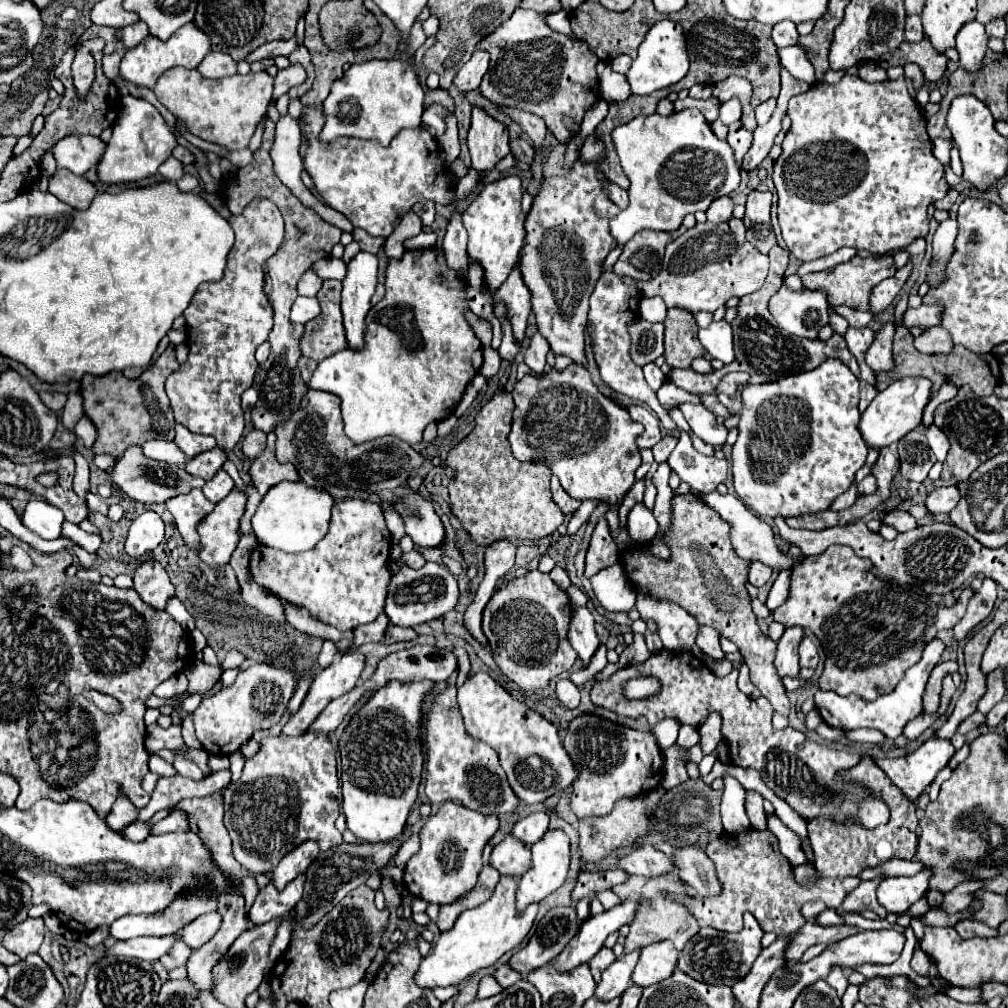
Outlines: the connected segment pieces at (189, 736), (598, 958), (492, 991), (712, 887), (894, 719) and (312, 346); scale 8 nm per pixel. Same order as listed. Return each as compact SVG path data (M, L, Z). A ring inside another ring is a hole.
M187 714L185 720L183 720L183 740L189 748L199 748L199 750L203 748L201 742L197 742L197 738L195 738L195 728L193 728L193 716L191 714Z
M603 946L603 950L599 950L599 952L593 956L593 960L591 960L591 974L593 974L595 982L599 982L601 972L603 972L613 960L615 960L613 950L611 950L611 948L605 948L605 946Z
M485 976L483 980L481 980L481 984L479 984L479 994L477 994L477 998L489 998L489 996L495 996L497 992L501 992L503 988L501 988L501 984L493 978L493 976Z
M679 846L673 856L679 878L699 896L717 896L721 884L715 878L715 866L697 846Z
M933 640L925 646L923 650L923 656L921 660L911 666L903 680L895 686L893 692L877 698L877 700L865 700L857 694L847 694L847 696L839 696L837 692L823 692L823 690L817 690L815 692L815 704L817 704L817 710L823 718L825 724L829 726L835 726L835 728L841 728L841 730L855 730L855 728L873 728L873 730L879 730L883 732L887 738L895 740L897 736L903 734L903 728L909 720L913 720L917 714L923 712L923 706L921 706L921 696L925 692L925 684L927 684L927 678L931 674L931 670L937 666L939 662L939 656L943 652L943 644L939 640Z
M325 280L323 288L317 294L317 300L321 304L321 314L305 324L305 334L301 338L303 356L321 362L331 354L345 350L347 342L341 322L339 298L341 298L341 282Z

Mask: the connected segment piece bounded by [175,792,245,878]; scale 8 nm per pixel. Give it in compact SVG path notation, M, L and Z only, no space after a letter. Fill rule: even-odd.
M213 792L205 798L187 798L181 800L175 808L183 810L189 820L189 828L211 848L211 856L217 866L233 876L243 878L243 866L233 858L231 838L223 826L223 796L221 792Z

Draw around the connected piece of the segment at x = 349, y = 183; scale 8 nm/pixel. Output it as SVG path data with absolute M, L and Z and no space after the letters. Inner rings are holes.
M305 106L299 116L299 122L303 124L301 132L307 140L305 170L313 178L315 190L329 208L347 216L355 228L363 228L371 236L387 238L397 228L397 222L401 222L403 214L407 214L417 202L433 200L435 204L443 206L455 202L455 180L449 178L449 168L439 166L439 144L429 134L429 130L423 130L423 126L405 128L391 140L389 146L381 146L379 142L359 138L335 138L329 144L321 142L319 132L325 124L321 106Z

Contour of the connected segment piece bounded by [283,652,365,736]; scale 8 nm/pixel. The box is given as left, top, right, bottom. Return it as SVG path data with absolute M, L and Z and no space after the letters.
M347 652L347 654L341 654L333 660L331 666L327 666L325 670L319 670L311 682L311 688L303 700L303 704L299 706L299 710L295 714L291 714L289 722L283 726L283 734L287 736L301 736L307 732L307 728L313 724L313 720L325 710L325 706L335 700L335 698L341 698L343 694L347 694L349 690L353 690L353 686L359 682L359 676L361 676L361 670L363 670L363 664L365 664L365 656L361 652Z

